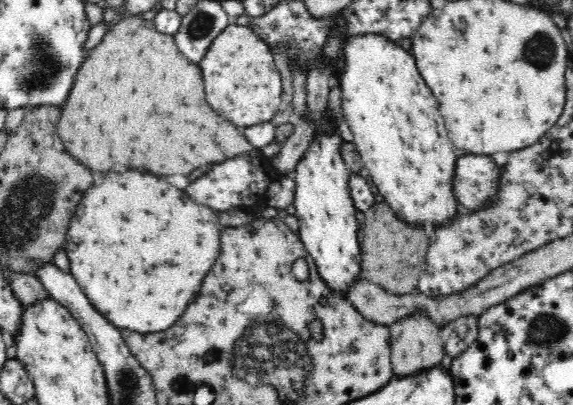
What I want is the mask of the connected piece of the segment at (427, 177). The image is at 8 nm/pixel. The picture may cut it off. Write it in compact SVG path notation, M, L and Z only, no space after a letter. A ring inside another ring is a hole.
M369 32L343 40L339 58L342 68L338 72L340 97L342 97L342 123L353 134L353 143L362 159L363 166L370 173L369 181L375 192L384 197L393 212L404 222L424 226L446 226L456 214L458 201L452 194L452 176L456 166L456 152L448 140L444 120L438 112L438 102L428 90L426 82L416 70L413 54L397 41Z

